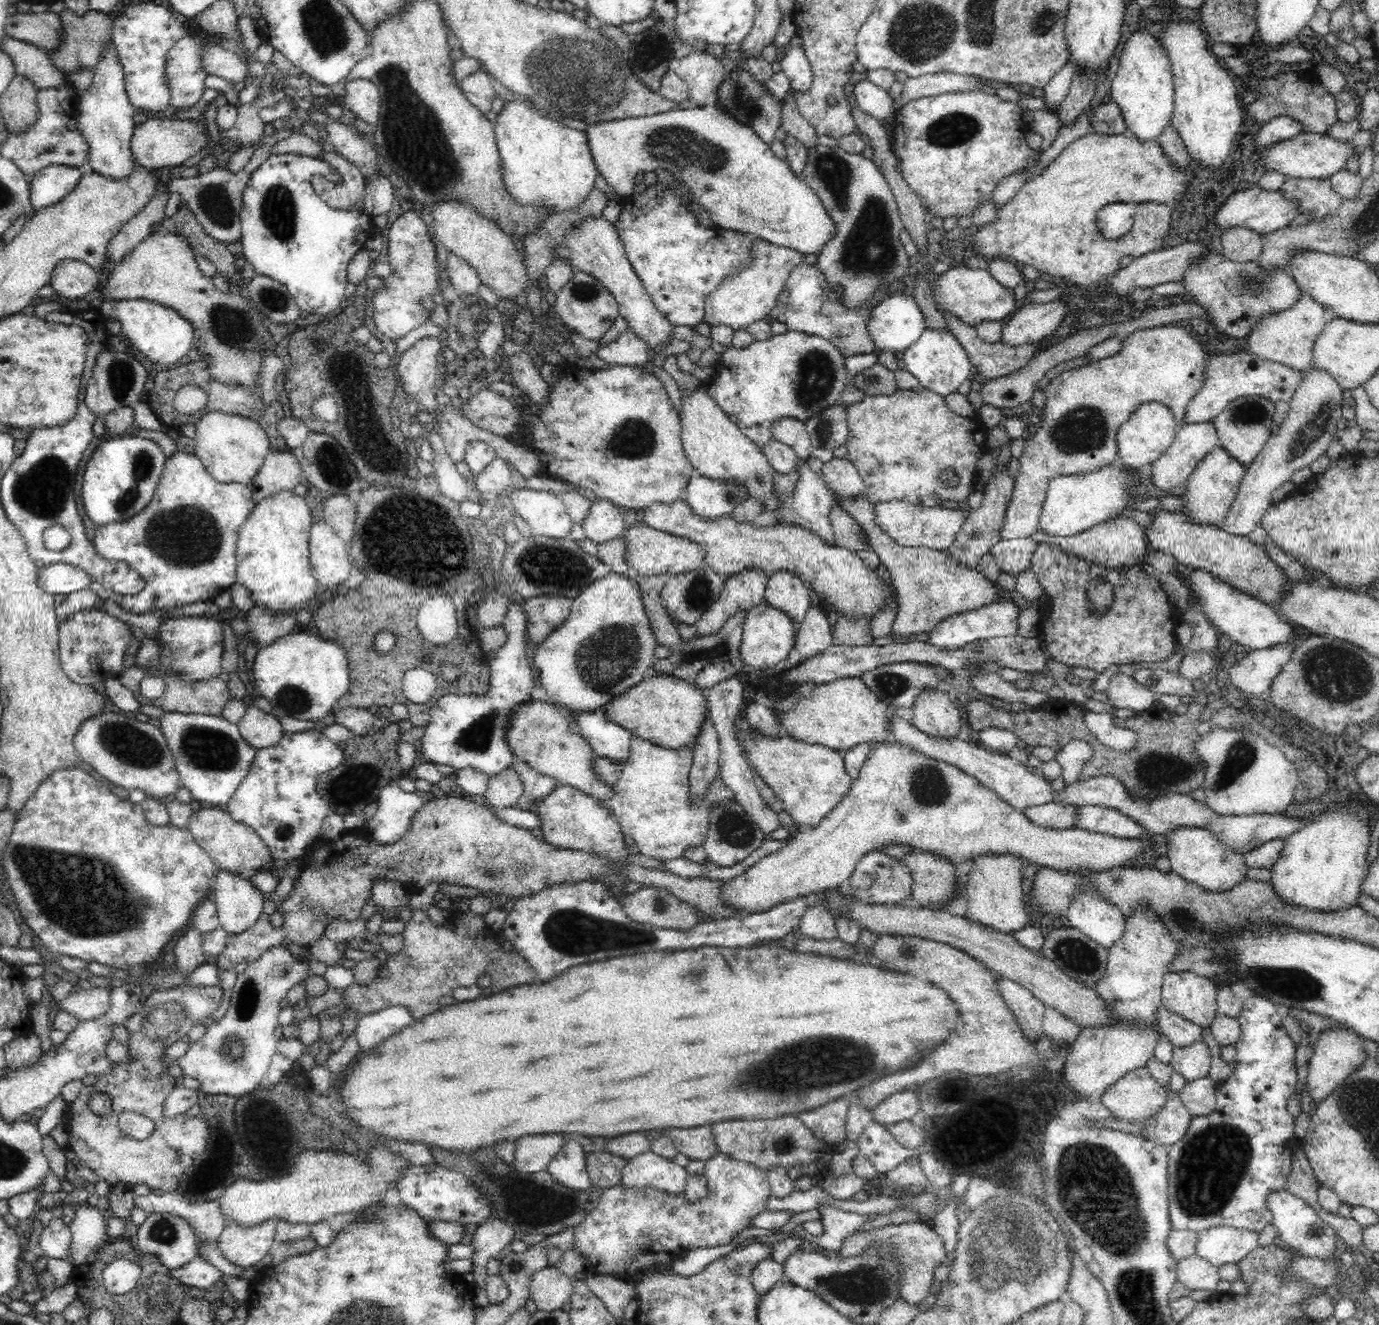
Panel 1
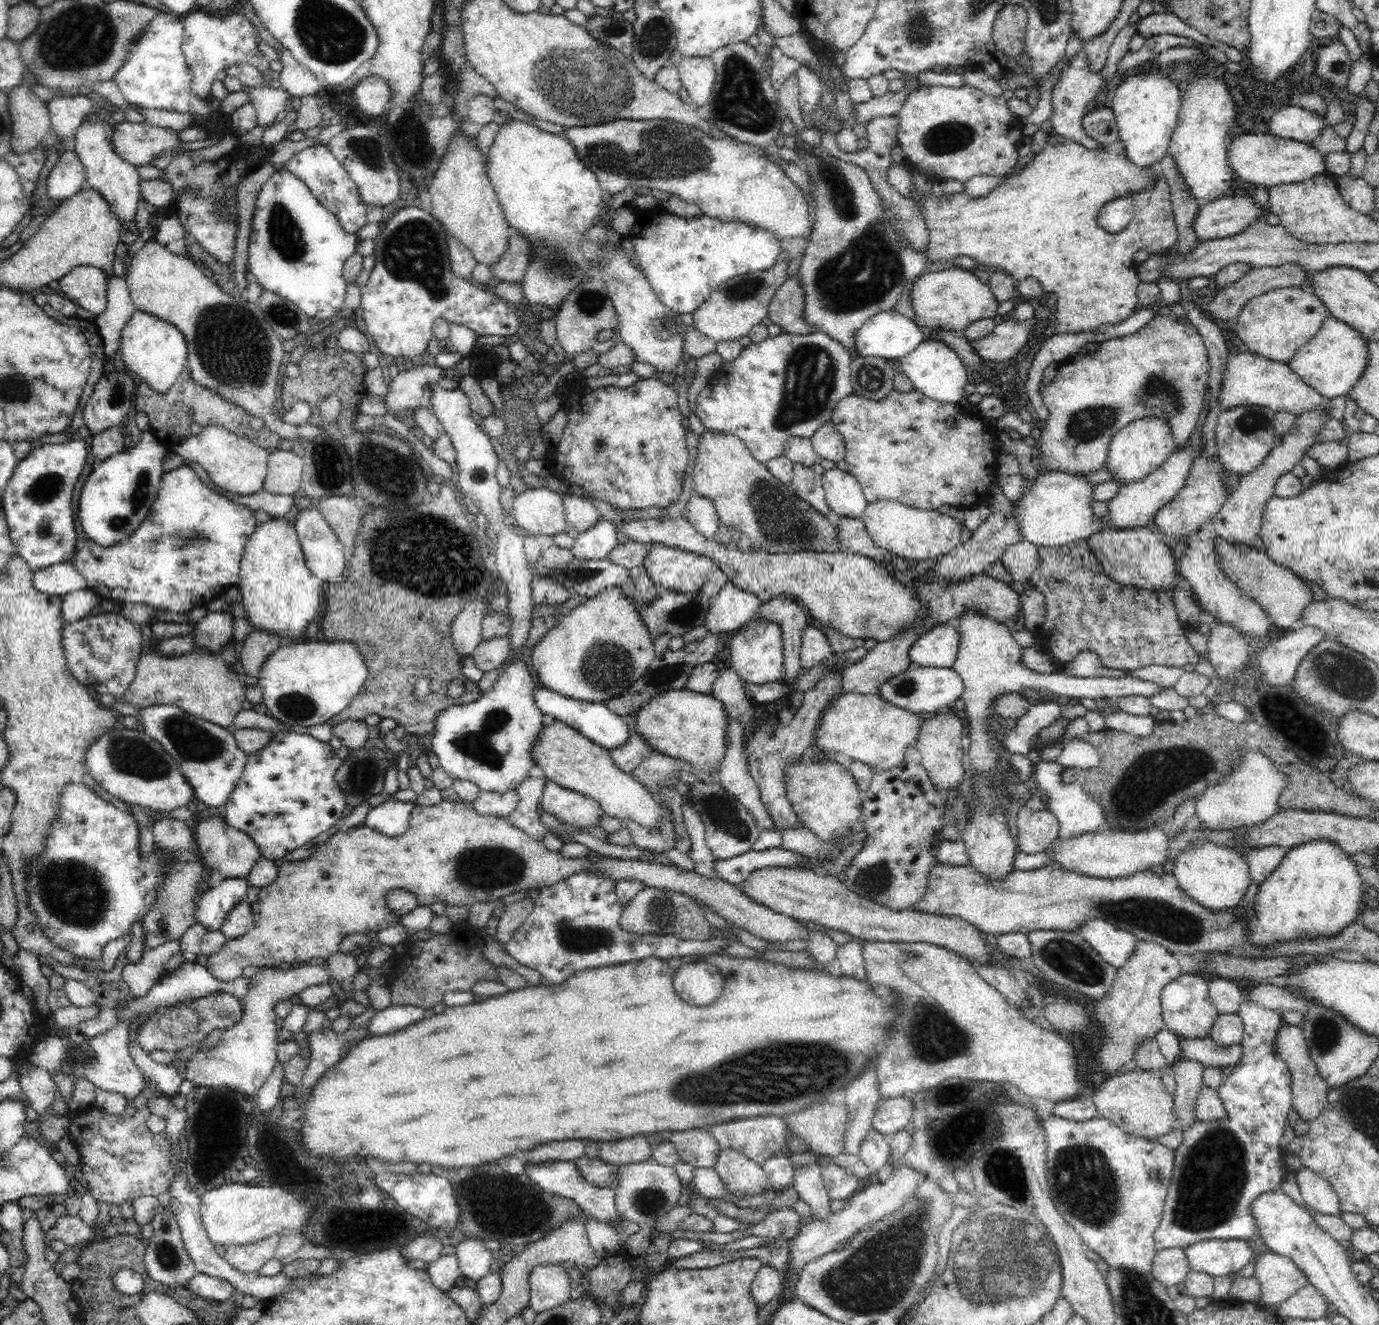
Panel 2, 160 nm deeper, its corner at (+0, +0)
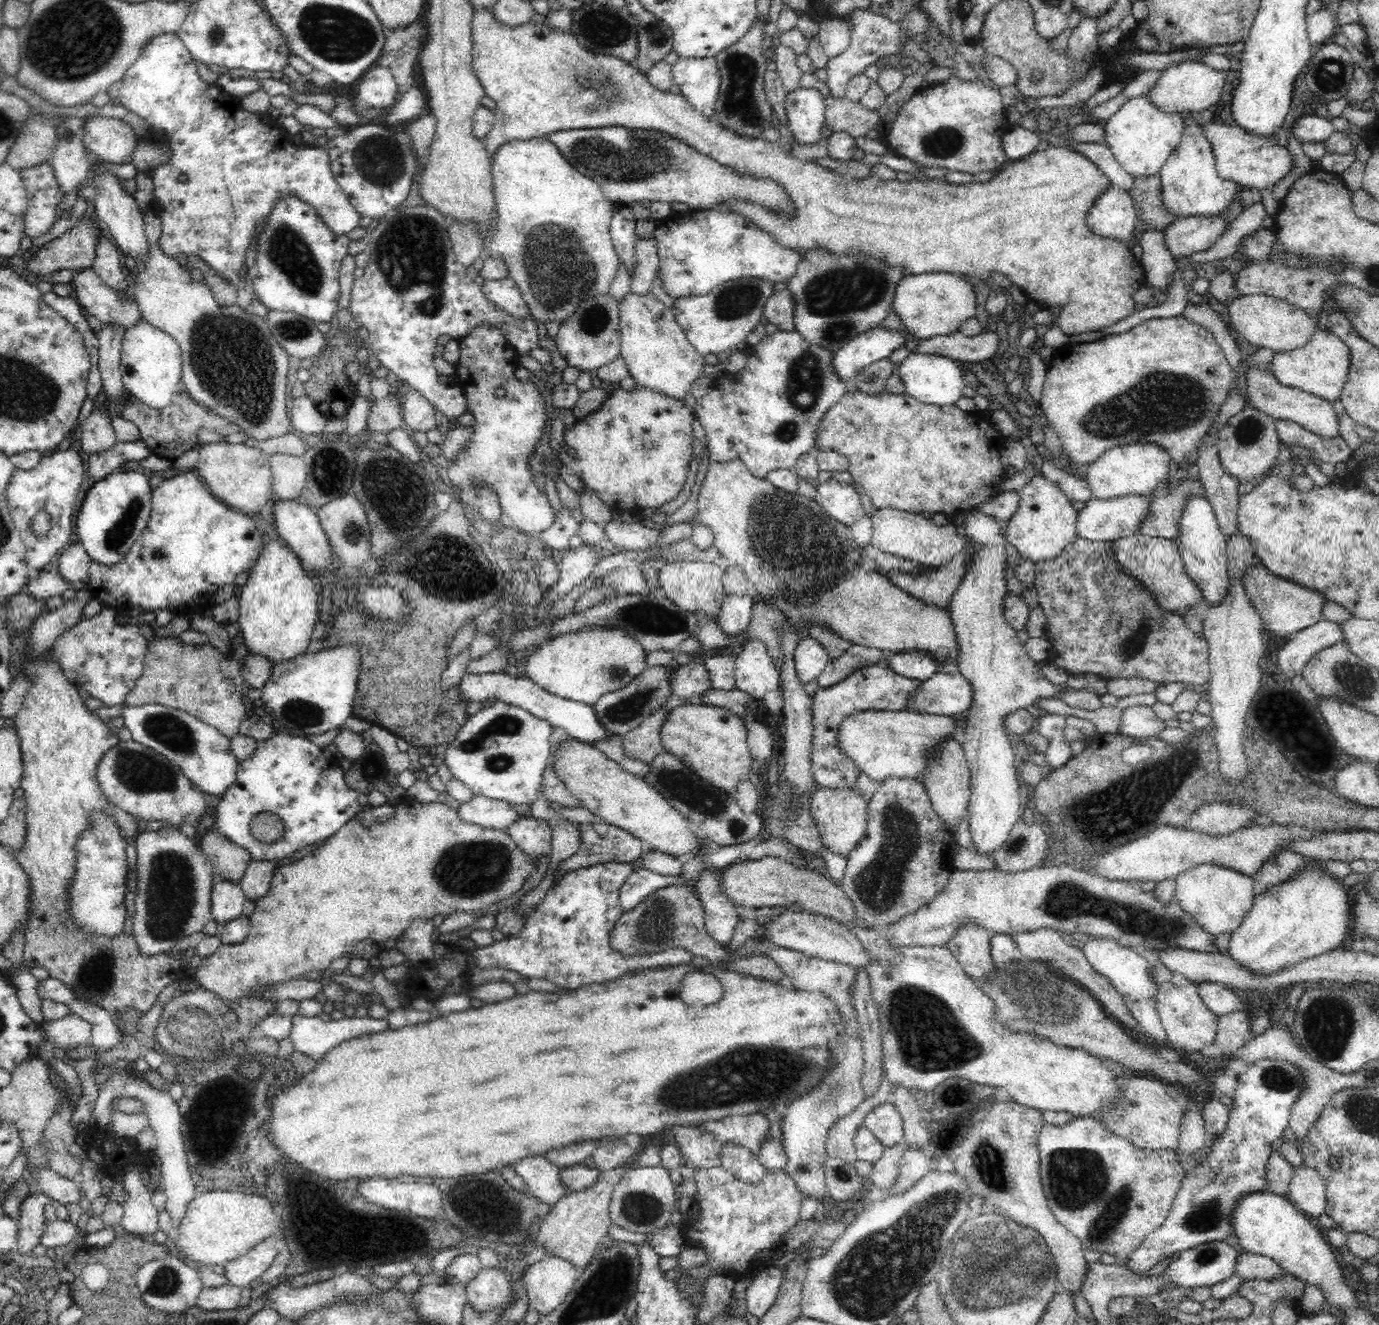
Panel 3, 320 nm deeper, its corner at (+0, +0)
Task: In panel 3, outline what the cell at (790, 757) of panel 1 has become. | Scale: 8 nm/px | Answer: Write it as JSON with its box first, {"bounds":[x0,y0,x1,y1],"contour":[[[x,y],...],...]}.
{"bounds":[810,785,867,860],"contour":[[[818,785],[810,798],[810,813],[823,838],[826,848],[847,860],[855,846],[863,839],[867,829],[867,803],[856,789],[820,789]]]}

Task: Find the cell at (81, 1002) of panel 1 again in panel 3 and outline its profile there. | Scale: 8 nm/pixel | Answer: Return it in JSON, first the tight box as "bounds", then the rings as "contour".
{"bounds":[41,1013,91,1056],"contour":[[[73,1013],[56,1022],[45,1022],[41,1029],[43,1037],[48,1037],[58,1056],[63,1056],[70,1048],[91,1048],[91,1025]]]}

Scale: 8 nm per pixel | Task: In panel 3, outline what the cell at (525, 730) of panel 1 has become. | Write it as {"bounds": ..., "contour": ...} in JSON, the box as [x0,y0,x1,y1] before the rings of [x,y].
{"bounds":[555,739,703,856],"contour":[[[576,739],[562,741],[555,752],[556,774],[568,790],[599,820],[614,825],[644,842],[654,851],[668,856],[700,854],[703,844],[688,827],[688,820],[668,800],[665,800],[652,785],[608,759],[592,745],[581,744]]]}

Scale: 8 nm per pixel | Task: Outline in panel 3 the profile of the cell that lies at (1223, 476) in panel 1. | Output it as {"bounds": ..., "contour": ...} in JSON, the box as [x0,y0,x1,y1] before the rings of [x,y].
{"bounds":[1136,479,1205,540],"contour":[[[1184,479],[1170,494],[1161,493],[1153,498],[1136,534],[1176,540],[1186,496],[1205,496],[1202,483]]]}

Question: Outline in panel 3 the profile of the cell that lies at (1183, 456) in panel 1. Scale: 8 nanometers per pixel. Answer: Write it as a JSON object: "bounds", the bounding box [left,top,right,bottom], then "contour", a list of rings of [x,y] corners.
{"bounds":[1076,496,1152,542],"contour":[[[1125,496],[1110,500],[1090,498],[1077,512],[1076,537],[1089,542],[1114,542],[1135,534],[1141,524],[1152,497]]]}

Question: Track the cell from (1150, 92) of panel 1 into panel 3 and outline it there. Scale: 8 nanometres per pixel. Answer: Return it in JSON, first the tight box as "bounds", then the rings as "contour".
{"bounds":[1102,95,1185,179],"contour":[[[1142,95],[1128,100],[1116,114],[1102,123],[1104,144],[1128,175],[1134,179],[1148,178],[1160,174],[1168,157],[1181,143],[1185,124],[1181,116],[1163,114]]]}

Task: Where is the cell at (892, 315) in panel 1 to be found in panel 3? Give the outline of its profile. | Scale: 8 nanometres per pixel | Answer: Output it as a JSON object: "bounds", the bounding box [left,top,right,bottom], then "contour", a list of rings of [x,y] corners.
{"bounds":[832,326,904,387],"contour":[[[881,326],[871,331],[863,332],[848,341],[840,350],[832,354],[832,371],[838,379],[846,381],[853,387],[853,381],[858,378],[861,370],[869,364],[882,358],[888,359],[892,350],[904,344],[900,331],[884,329]]]}

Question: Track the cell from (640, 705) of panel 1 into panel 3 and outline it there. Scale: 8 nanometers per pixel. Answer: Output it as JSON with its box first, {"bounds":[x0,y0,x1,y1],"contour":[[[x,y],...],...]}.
{"bounds":[661,704,760,796],"contour":[[[688,704],[672,708],[668,713],[661,730],[661,739],[663,748],[682,760],[703,781],[732,796],[740,783],[752,780],[752,773],[756,773],[760,769],[748,748],[747,734],[748,729],[745,722],[739,716],[733,715],[728,709]]]}

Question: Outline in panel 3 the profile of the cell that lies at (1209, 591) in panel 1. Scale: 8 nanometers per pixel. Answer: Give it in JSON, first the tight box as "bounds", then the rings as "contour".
{"bounds":[1176,494,1229,607],"contour":[[[1195,494],[1186,496],[1182,510],[1176,543],[1180,549],[1180,555],[1182,555],[1183,567],[1198,589],[1202,591],[1204,601],[1209,602],[1209,606],[1212,607],[1216,605],[1216,602],[1222,601],[1229,590],[1228,550],[1226,547],[1228,539],[1223,536],[1218,518],[1214,514],[1214,508],[1204,496]]]}

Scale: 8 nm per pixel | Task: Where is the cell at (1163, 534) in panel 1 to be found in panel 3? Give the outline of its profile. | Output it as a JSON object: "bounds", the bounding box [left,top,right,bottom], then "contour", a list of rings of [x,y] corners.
{"bounds":[1244,566,1326,637],"contour":[[[1255,566],[1245,573],[1244,589],[1248,593],[1248,599],[1259,612],[1268,636],[1290,637],[1324,618],[1323,606],[1326,600],[1318,592],[1272,575],[1266,567]]]}

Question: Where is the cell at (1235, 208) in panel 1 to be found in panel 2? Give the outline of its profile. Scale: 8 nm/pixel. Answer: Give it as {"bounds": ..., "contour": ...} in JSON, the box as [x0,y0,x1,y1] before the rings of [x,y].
{"bounds":[1192,196,1262,242],"contour":[[[1222,196],[1199,207],[1196,218],[1192,220],[1196,242],[1236,236],[1262,216],[1262,209],[1252,201],[1251,196]]]}

